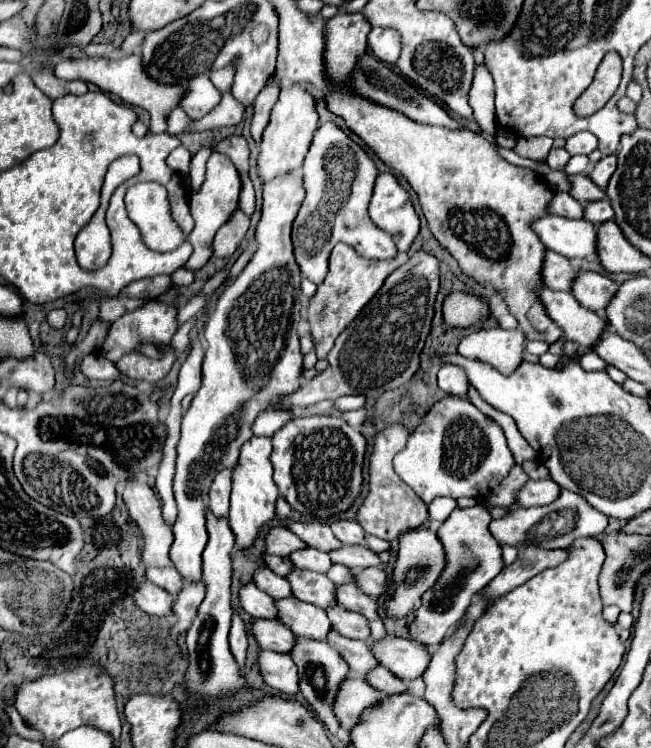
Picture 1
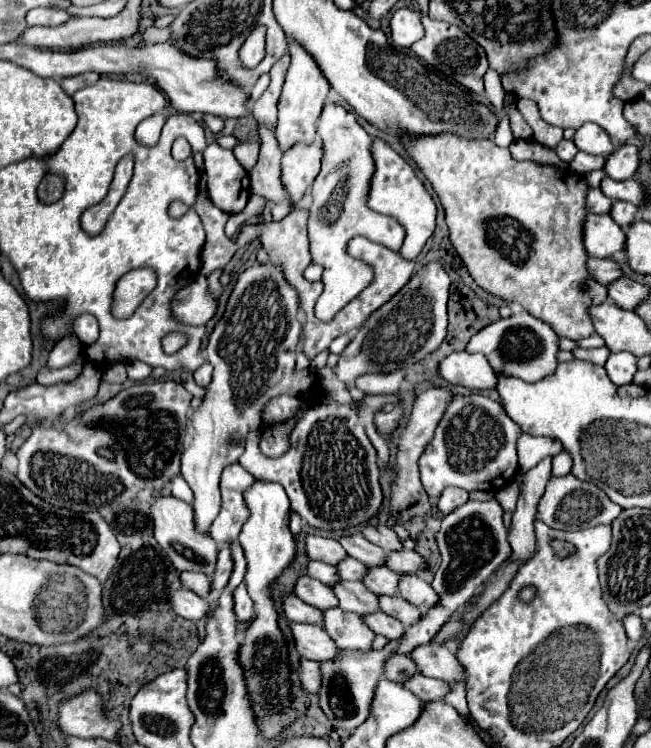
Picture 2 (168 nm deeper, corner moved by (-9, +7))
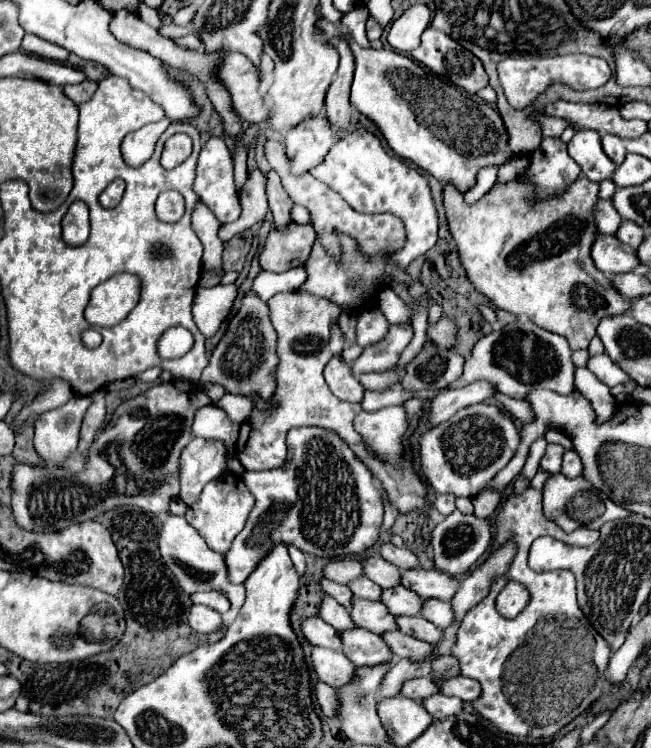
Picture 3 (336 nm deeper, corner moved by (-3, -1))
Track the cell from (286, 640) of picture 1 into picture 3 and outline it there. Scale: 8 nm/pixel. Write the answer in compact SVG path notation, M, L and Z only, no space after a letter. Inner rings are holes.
M314 646L310 660L318 680L324 680L334 688L348 684L348 680L354 676L354 664L342 652Z

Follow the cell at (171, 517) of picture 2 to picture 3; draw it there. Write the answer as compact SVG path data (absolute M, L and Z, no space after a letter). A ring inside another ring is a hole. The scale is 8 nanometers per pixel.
M168 514L164 518L162 530L158 534L158 548L160 548L162 562L172 570L172 574L176 576L176 580L184 592L192 594L192 592L200 592L200 590L216 590L216 592L222 592L232 602L234 612L238 612L242 608L244 586L236 586L236 584L228 582L228 574L224 568L224 556L210 550L208 544L204 542L204 538L198 534L198 530L194 526L190 526L184 516Z

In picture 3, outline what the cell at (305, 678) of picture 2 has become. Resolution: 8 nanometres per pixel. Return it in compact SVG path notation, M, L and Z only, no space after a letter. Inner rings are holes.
M316 682L314 696L316 696L316 704L324 712L324 716L328 716L328 718L336 716L336 688L332 688L324 682Z

